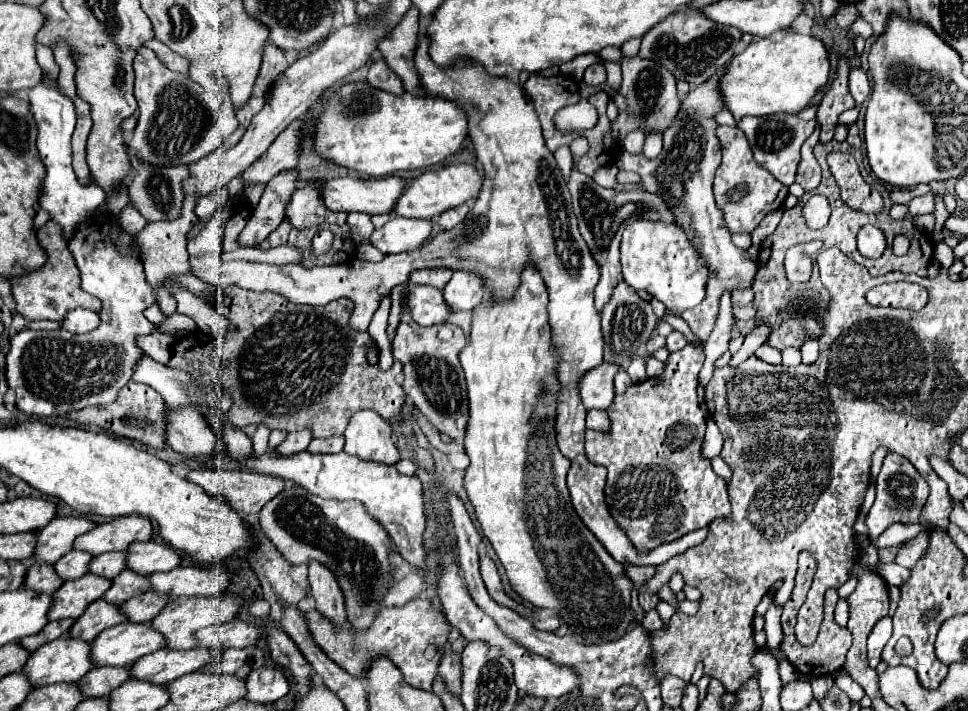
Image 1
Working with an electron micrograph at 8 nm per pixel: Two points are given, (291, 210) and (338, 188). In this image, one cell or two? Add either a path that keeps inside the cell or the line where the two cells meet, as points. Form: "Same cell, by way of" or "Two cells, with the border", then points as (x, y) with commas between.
Two cells, with the border (322, 182), (322, 193), (326, 207), (330, 209), (330, 211), (343, 212), (343, 214), (348, 214)

